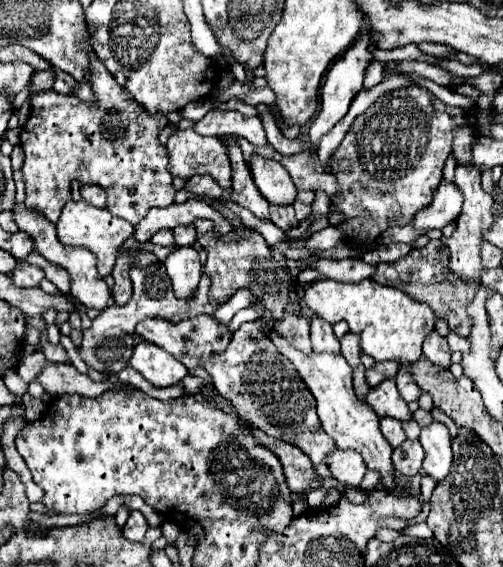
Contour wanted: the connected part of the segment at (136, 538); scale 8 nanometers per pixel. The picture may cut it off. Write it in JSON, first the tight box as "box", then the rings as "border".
{"box":[122,510,148,542],"border":[[[132,510],[130,516],[128,516],[128,520],[126,520],[126,524],[124,524],[124,528],[122,528],[124,536],[130,542],[140,542],[144,538],[146,530],[148,530],[148,522],[146,522],[144,514],[138,512],[138,510]]]}

